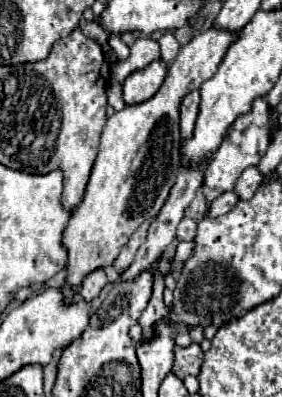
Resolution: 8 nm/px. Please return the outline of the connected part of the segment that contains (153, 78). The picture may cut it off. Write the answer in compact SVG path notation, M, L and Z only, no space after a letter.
M154 60L146 68L132 72L122 84L124 86L124 102L140 104L140 102L150 100L162 86L166 72L168 72L168 66L162 60Z

